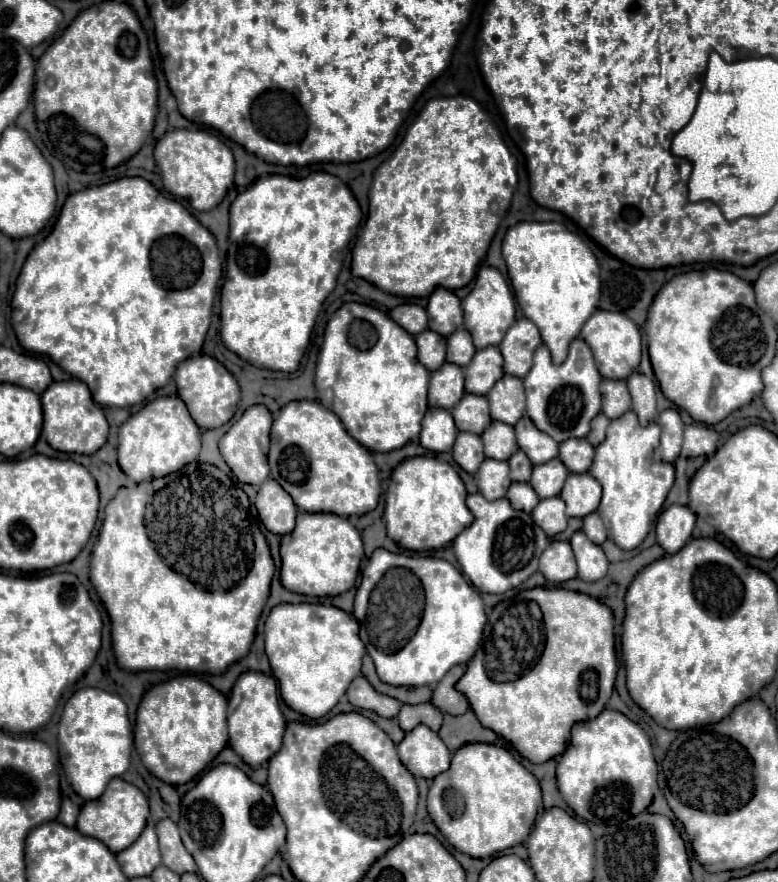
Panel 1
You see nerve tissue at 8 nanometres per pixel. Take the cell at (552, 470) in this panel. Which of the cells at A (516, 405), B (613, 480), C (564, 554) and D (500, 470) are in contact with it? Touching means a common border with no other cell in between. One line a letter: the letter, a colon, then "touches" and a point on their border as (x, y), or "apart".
A: apart
B: apart
C: apart
D: apart

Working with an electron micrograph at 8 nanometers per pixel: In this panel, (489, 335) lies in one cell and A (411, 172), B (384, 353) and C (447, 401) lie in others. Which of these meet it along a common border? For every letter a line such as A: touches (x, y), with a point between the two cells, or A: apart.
A: touches (476, 272)
B: apart
C: apart

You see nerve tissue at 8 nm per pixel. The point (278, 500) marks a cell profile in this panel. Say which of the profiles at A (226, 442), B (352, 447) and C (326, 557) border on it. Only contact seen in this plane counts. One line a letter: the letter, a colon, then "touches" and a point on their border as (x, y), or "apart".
A: touches (262, 482)
B: touches (286, 493)
C: touches (290, 532)

